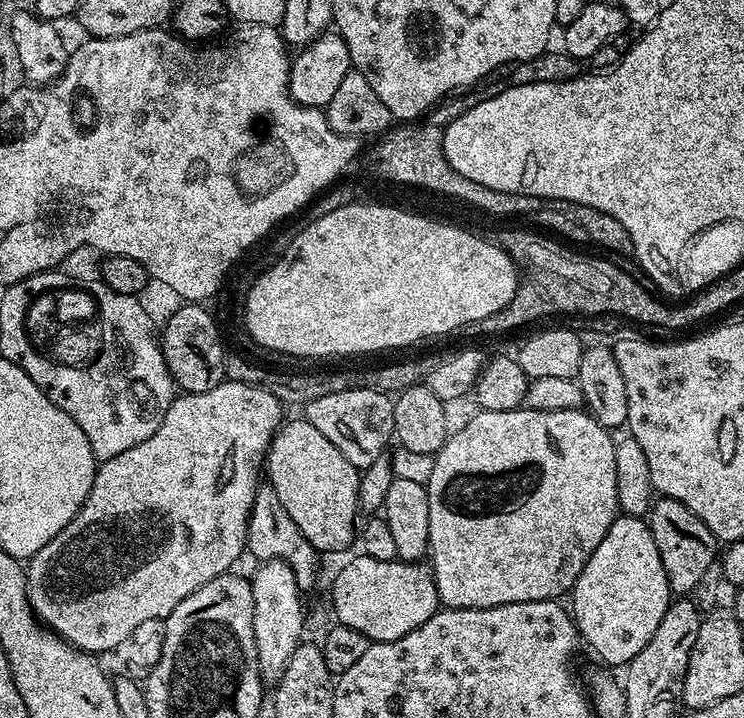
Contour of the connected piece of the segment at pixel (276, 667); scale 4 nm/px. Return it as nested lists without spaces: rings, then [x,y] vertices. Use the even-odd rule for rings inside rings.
[[[265,560],[256,573],[251,573],[254,594],[254,646],[258,650],[260,677],[266,682],[282,678],[290,654],[302,642],[304,632],[304,608],[300,605],[302,590],[294,578],[294,570],[281,560]]]

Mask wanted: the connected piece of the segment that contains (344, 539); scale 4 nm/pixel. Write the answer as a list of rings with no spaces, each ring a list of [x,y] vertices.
[[[306,418],[290,420],[281,423],[268,447],[267,483],[272,485],[274,494],[278,494],[278,502],[282,502],[286,514],[294,518],[294,526],[302,530],[306,542],[310,542],[317,553],[340,552],[358,536],[360,472],[344,457],[342,450]]]

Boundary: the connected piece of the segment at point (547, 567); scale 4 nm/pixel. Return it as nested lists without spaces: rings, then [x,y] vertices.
[[[521,406],[514,410],[480,410],[477,413],[477,416],[470,417],[457,432],[455,429],[439,452],[432,457],[432,469],[426,485],[430,498],[430,567],[441,605],[444,608],[489,608],[510,602],[556,600],[563,592],[564,595],[571,593],[590,554],[598,550],[598,542],[606,538],[606,530],[610,530],[620,512],[618,482],[614,478],[616,440],[613,433],[603,428],[587,410],[580,408],[538,410]]]

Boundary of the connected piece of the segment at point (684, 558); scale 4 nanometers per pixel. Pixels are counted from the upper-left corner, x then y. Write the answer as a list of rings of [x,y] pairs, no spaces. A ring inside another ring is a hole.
[[[657,499],[646,519],[654,546],[658,546],[658,558],[662,558],[662,570],[666,570],[666,578],[673,593],[691,593],[709,565],[718,559],[715,534],[709,530],[706,522],[702,522],[702,518],[698,518],[698,514],[694,514],[694,510],[690,510],[690,506],[677,500]]]

